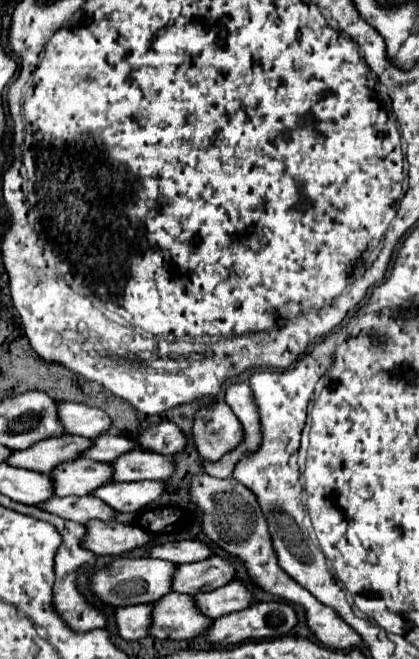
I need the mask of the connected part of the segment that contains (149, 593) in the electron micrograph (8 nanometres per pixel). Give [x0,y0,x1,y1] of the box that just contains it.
[91,559,177,607]

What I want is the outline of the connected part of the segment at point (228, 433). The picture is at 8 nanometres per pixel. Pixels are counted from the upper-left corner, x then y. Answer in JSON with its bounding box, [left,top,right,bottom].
[195,401,243,461]

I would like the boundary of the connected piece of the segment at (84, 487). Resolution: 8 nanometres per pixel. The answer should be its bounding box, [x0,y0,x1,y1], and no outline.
[53,457,113,497]

